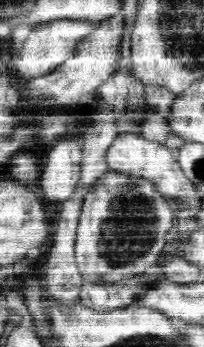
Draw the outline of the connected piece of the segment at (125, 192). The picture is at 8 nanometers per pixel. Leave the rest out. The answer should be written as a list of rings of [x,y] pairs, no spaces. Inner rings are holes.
[[[110,171],[84,203],[78,225],[76,263],[84,283],[114,283],[144,273],[164,249],[172,227],[172,209],[150,181]]]

